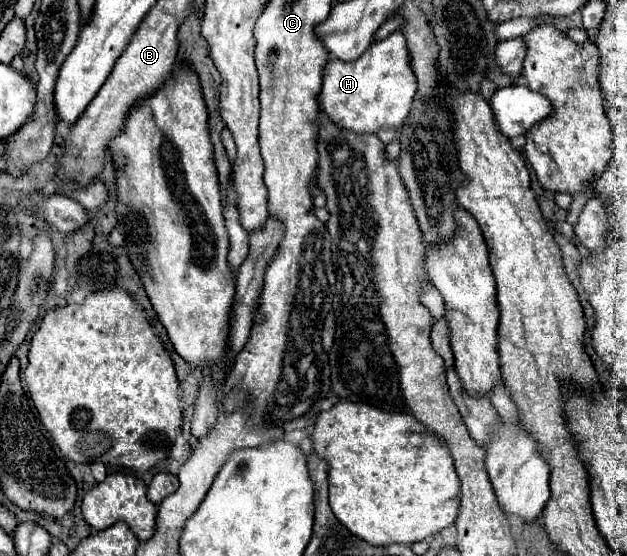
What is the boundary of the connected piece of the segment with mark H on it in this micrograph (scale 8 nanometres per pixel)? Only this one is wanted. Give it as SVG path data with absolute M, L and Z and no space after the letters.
M395 30L385 40L371 44L371 48L353 62L329 60L319 104L335 126L355 134L377 134L381 128L395 130L403 124L411 112L415 92L417 80L409 66L407 42L403 32Z

